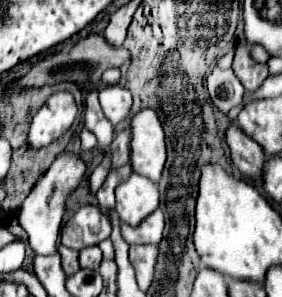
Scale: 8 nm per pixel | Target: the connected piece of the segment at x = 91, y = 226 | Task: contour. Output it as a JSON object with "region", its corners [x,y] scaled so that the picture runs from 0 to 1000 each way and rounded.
{"region":[[[298,690],[262,731],[248,731],[227,751],[213,791],[227,832],[291,845],[383,805],[390,778],[397,778],[390,737],[369,724],[362,704],[340,690]]]}

